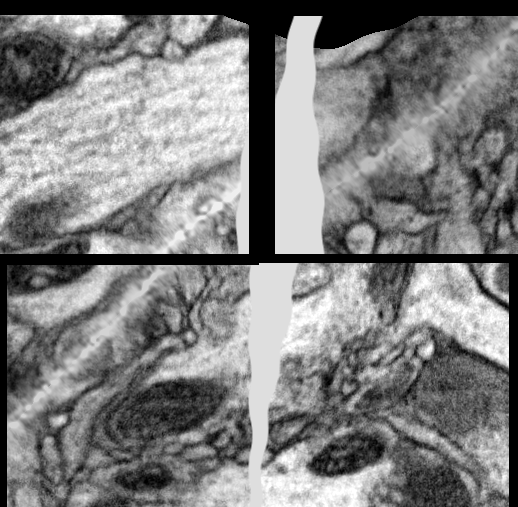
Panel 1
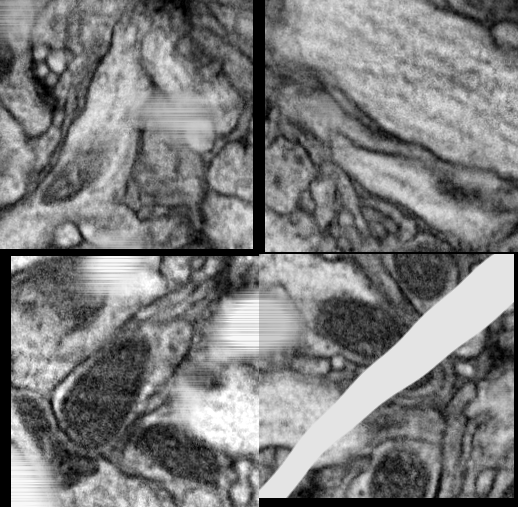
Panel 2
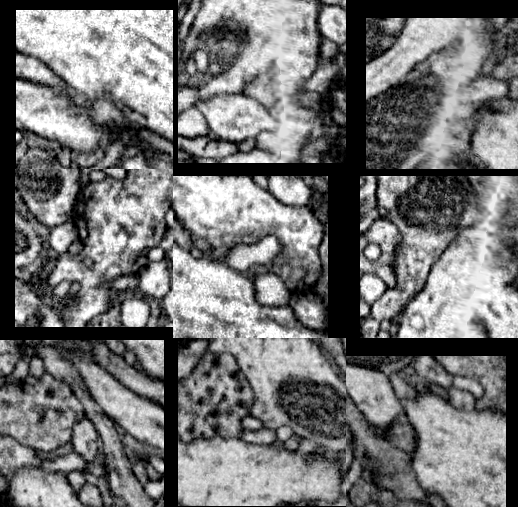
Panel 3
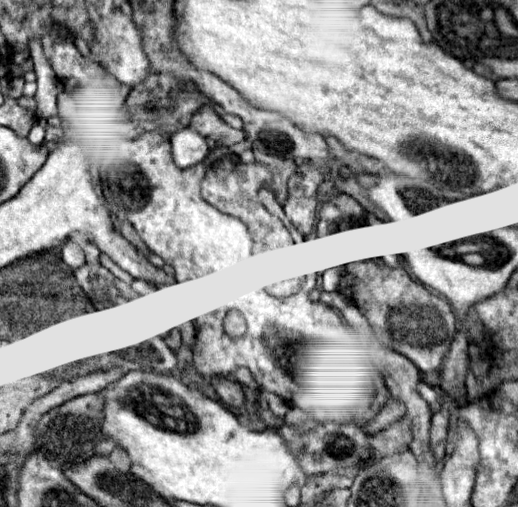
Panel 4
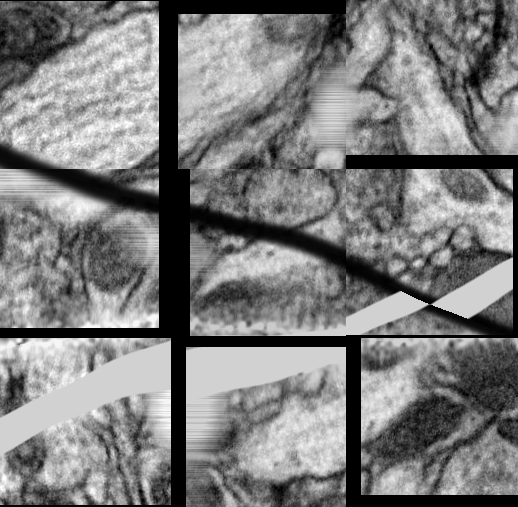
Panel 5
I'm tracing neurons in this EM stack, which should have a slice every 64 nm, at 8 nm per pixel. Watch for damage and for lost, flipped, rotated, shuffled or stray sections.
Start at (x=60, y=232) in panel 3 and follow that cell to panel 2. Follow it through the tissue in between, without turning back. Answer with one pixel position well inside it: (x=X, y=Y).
(x=467, y=369)

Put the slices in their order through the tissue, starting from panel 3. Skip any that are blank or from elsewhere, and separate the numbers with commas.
3, 2, 5, 1, 4

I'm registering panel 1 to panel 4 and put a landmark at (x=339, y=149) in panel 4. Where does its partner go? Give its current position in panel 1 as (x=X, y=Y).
(x=147, y=207)

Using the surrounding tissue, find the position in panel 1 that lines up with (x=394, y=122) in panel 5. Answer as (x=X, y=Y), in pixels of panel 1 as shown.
(x=423, y=236)

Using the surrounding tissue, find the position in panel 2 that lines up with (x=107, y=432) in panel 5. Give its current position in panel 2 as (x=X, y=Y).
(x=472, y=421)

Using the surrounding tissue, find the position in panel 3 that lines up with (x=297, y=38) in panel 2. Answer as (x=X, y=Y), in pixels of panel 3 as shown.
(x=414, y=465)

